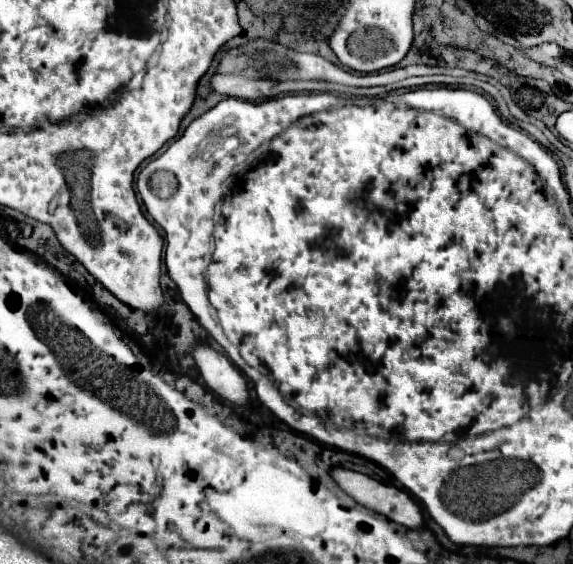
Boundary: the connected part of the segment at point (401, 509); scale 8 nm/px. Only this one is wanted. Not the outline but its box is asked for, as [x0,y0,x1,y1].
[331,467,423,529]

